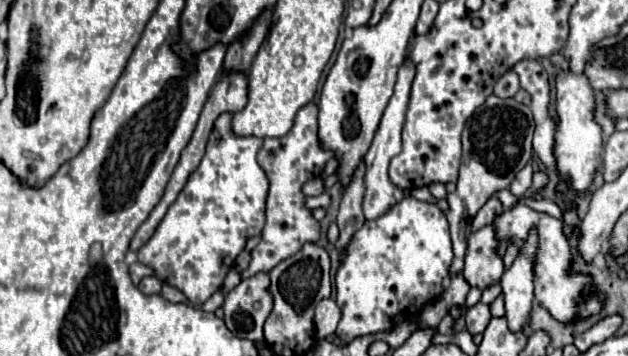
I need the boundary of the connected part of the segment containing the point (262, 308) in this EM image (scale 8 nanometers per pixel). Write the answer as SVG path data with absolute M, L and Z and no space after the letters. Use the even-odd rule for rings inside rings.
M260 272L242 280L224 300L224 322L232 334L246 340L264 340L262 326L272 310L272 296L268 294L270 276Z

